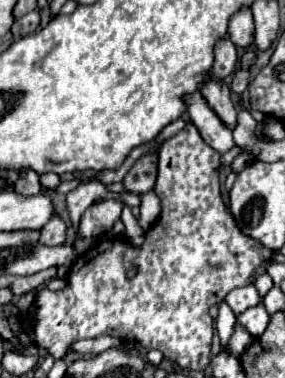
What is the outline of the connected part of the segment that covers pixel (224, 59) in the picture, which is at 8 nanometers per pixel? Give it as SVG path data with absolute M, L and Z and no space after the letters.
M225 34L215 44L215 62L213 62L215 78L227 78L229 74L233 74L235 72L235 64L237 64L237 48L231 42L229 34Z

